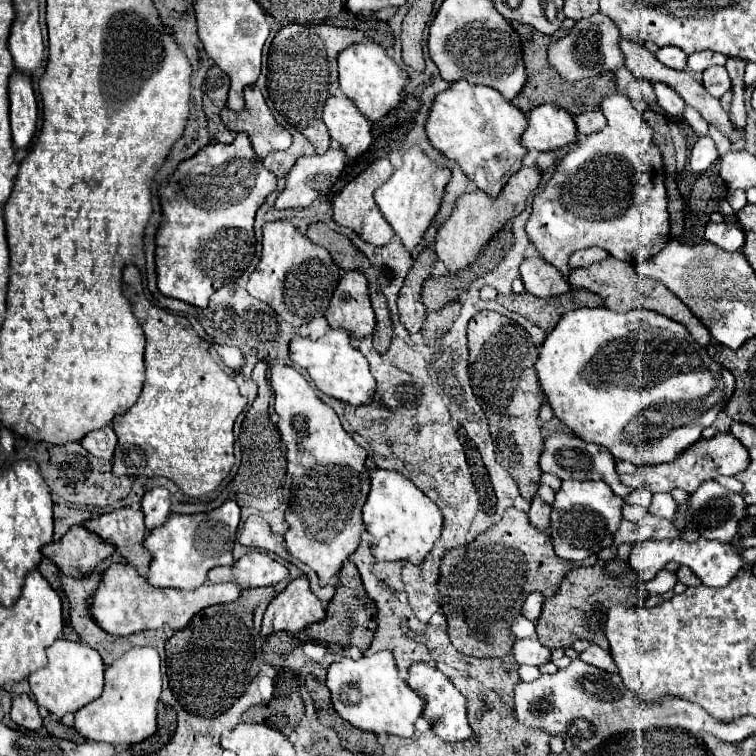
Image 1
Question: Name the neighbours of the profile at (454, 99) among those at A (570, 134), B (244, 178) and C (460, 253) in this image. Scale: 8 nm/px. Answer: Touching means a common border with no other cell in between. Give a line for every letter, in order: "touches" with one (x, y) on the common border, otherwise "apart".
A: touches (523, 132)
B: apart
C: touches (502, 187)

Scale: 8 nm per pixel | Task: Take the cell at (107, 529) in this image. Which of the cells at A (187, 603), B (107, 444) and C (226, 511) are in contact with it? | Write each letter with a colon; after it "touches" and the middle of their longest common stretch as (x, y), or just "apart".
A: touches (132, 566)
B: apart
C: touches (147, 550)

